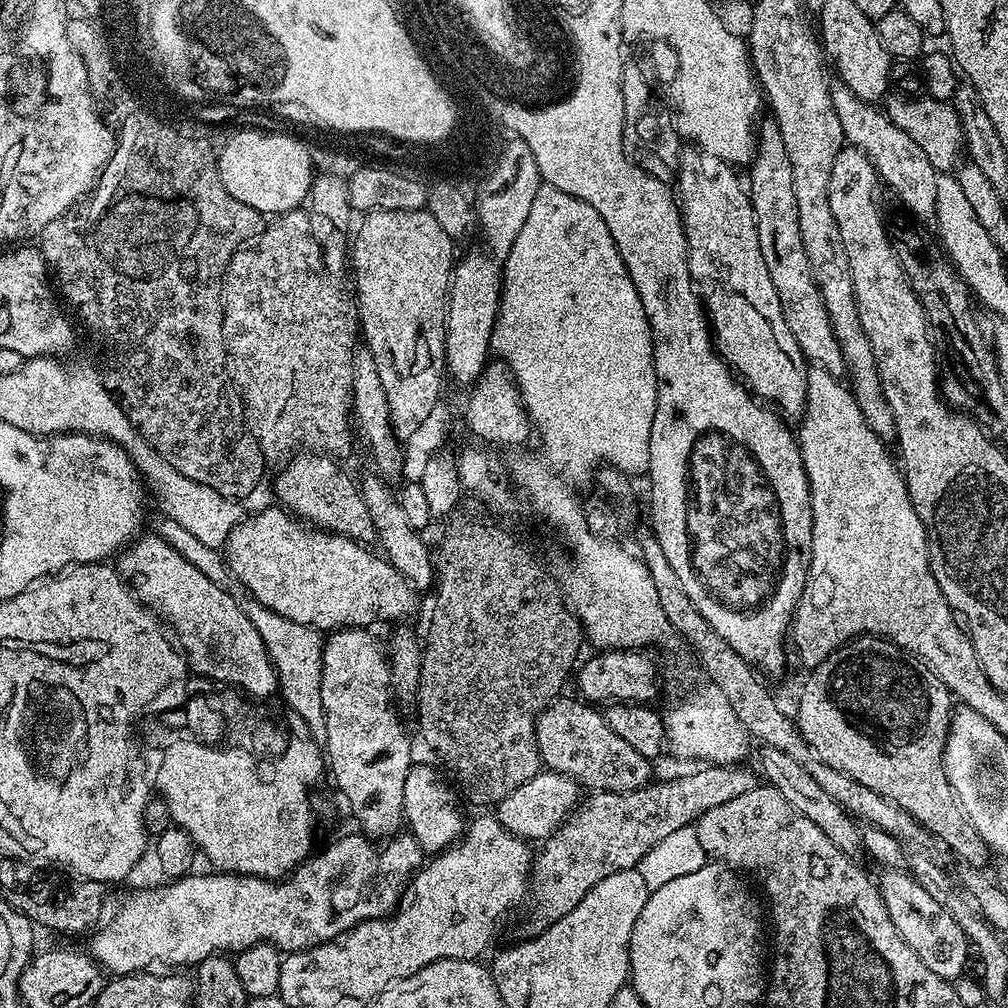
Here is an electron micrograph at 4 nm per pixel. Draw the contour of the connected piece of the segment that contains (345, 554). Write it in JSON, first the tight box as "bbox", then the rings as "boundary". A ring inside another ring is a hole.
{"bbox":[222,506,417,630],"boundary":[[[280,506],[264,508],[253,516],[245,515],[229,532],[222,552],[229,572],[236,577],[252,599],[290,618],[290,622],[302,622],[317,630],[341,628],[367,628],[379,620],[400,620],[416,608],[417,589],[413,588],[383,555],[367,552],[359,540],[337,536],[315,526],[301,522],[291,512]]]}

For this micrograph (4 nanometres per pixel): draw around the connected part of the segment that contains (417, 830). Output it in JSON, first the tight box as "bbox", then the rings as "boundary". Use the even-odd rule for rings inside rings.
{"bbox":[403,763,466,854],"boundary":[[[413,763],[406,774],[403,790],[404,818],[409,833],[425,853],[439,854],[459,841],[466,827],[466,816],[463,816],[460,804],[462,802],[457,791],[438,768],[436,770],[428,764]]]}

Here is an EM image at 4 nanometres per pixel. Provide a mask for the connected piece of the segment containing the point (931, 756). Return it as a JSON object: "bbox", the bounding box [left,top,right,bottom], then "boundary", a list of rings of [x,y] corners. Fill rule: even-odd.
{"bbox":[794,635,990,869],"boundary":[[[870,635],[840,645],[807,675],[794,721],[818,759],[912,815],[933,841],[941,840],[950,851],[956,852],[957,861],[983,869],[990,857],[988,843],[974,830],[970,818],[966,818],[966,810],[962,810],[944,769],[944,743],[954,707],[948,687],[923,662],[909,656],[891,640]]]}

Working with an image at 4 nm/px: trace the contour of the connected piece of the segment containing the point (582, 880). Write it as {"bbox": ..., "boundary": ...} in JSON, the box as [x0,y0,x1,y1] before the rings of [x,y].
{"bbox":[520,764,758,938],"boundary":[[[708,764],[700,766],[697,772],[689,776],[676,776],[673,780],[649,782],[645,786],[632,789],[629,792],[593,791],[587,798],[581,799],[565,820],[548,835],[539,845],[538,851],[532,857],[530,873],[530,896],[536,899],[536,905],[528,916],[528,921],[520,928],[520,936],[531,938],[542,934],[558,918],[570,914],[578,902],[602,878],[610,878],[610,874],[621,872],[627,868],[636,868],[640,859],[649,852],[662,838],[674,834],[674,830],[687,828],[706,810],[722,806],[722,802],[731,802],[741,794],[758,787],[758,780],[750,769],[740,764]]]}

